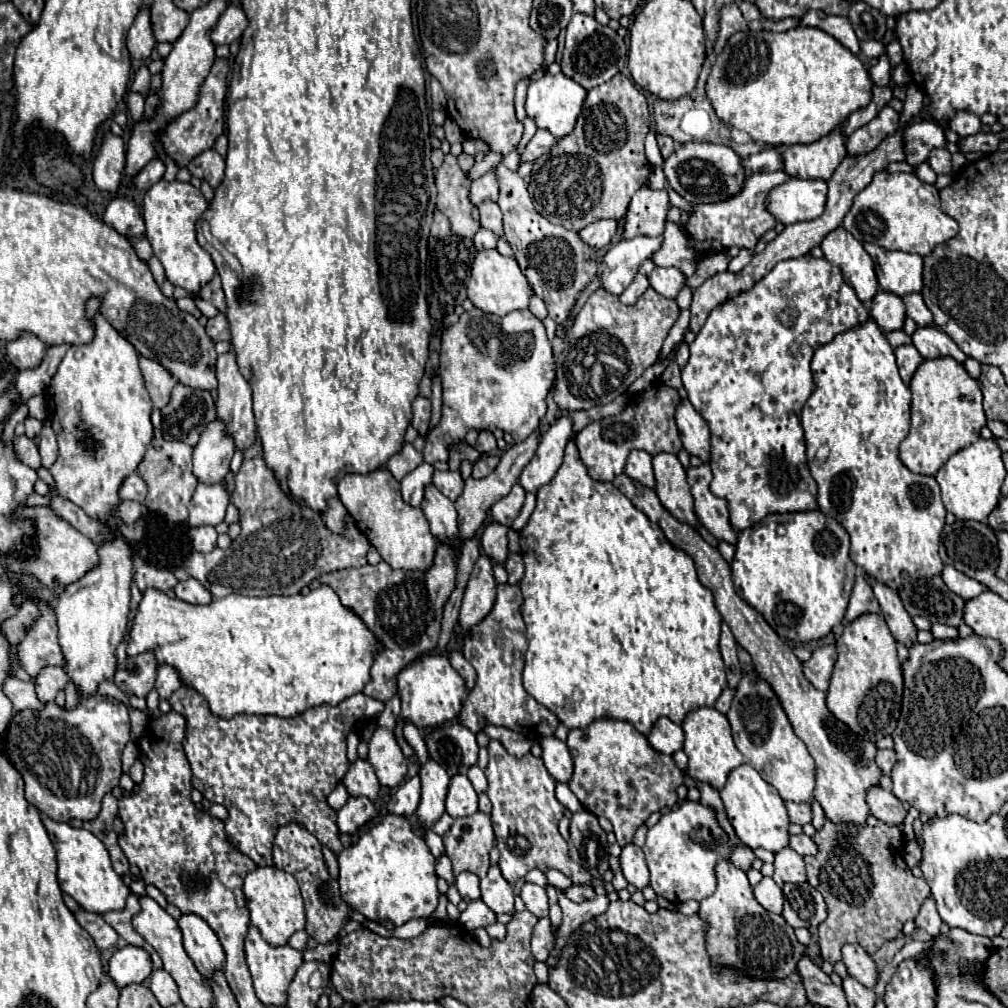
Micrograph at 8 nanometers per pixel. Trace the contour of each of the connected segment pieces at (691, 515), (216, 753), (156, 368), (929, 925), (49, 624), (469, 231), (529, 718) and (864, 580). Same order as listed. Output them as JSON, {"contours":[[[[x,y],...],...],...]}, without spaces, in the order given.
{"contours":[[[[655,454],[653,456],[657,496],[661,504],[679,520],[697,528],[699,520],[695,516],[693,494],[687,484],[685,470],[675,454]]],[[[187,686],[175,690],[169,702],[175,712],[187,718],[187,736],[183,748],[193,770],[193,788],[201,790],[203,796],[215,796],[215,802],[223,804],[229,810],[225,830],[239,852],[247,854],[257,866],[273,866],[271,848],[275,830],[287,822],[303,822],[303,826],[307,826],[307,830],[311,830],[311,834],[315,834],[323,846],[331,848],[335,856],[343,850],[339,830],[335,824],[337,812],[327,806],[327,794],[337,786],[337,782],[341,782],[343,774],[349,768],[345,756],[345,740],[351,730],[349,724],[363,724],[369,718],[377,718],[385,708],[381,700],[375,700],[359,692],[337,706],[323,704],[303,712],[297,718],[237,714],[231,720],[215,716],[209,710],[207,700],[197,690]]],[[[143,356],[139,358],[139,366],[155,408],[165,408],[171,400],[171,390],[175,386],[171,374],[167,374],[167,370],[163,370],[163,366],[159,366],[157,362],[151,362]]],[[[927,898],[925,904],[921,906],[921,912],[915,918],[915,926],[921,928],[921,930],[925,930],[929,936],[935,938],[935,936],[941,934],[941,924],[943,924],[943,920],[939,918],[935,900],[933,898]]],[[[37,600],[37,604],[39,618],[27,628],[15,654],[17,662],[31,678],[35,678],[45,666],[65,666],[65,658],[57,642],[55,608],[45,600]]],[[[453,154],[445,156],[443,166],[435,172],[437,184],[437,208],[451,220],[453,232],[461,238],[473,238],[481,225],[471,215],[471,204],[467,198],[469,180],[459,168]]],[[[499,584],[493,610],[465,634],[463,654],[473,664],[477,672],[477,682],[467,702],[463,704],[459,720],[475,734],[481,732],[487,724],[493,724],[515,730],[525,738],[543,738],[543,736],[553,736],[555,728],[559,726],[557,716],[551,714],[551,710],[547,710],[545,706],[541,706],[535,698],[531,698],[521,682],[523,662],[527,652],[525,624],[519,614],[521,604],[523,604],[523,596],[519,586]]],[[[859,568],[845,618],[847,618],[847,622],[851,622],[851,620],[855,620],[859,614],[867,614],[867,612],[879,614],[881,608],[879,608],[879,602],[877,602],[875,594],[873,594],[873,588],[871,588],[869,578],[867,578],[865,572]]]]}

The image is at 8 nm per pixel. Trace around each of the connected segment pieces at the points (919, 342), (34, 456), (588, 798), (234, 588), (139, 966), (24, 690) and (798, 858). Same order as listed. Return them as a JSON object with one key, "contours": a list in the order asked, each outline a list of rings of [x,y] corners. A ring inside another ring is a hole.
{"contours":[[[[917,328],[917,332],[913,334],[913,346],[927,360],[941,356],[951,356],[959,364],[965,364],[967,360],[967,356],[959,350],[959,346],[943,330],[937,328]]],[[[27,436],[15,438],[15,442],[13,442],[13,452],[15,452],[17,460],[21,460],[23,464],[27,464],[29,468],[33,468],[33,470],[41,468],[41,458],[39,458],[39,450],[37,450],[35,442],[33,442],[33,440],[29,440]]],[[[601,718],[587,728],[571,730],[567,746],[575,764],[569,788],[586,810],[611,820],[619,846],[631,844],[635,830],[649,814],[677,804],[677,786],[683,784],[685,772],[677,768],[673,756],[653,750],[647,736],[639,734],[633,724]]],[[[261,456],[243,460],[235,476],[231,502],[241,512],[239,538],[235,538],[227,550],[215,548],[211,554],[193,552],[183,564],[185,572],[199,580],[215,598],[223,598],[231,592],[243,596],[293,596],[321,574],[367,564],[369,542],[353,520],[347,520],[343,534],[333,534],[319,512],[291,502]]],[[[127,944],[119,948],[109,960],[109,976],[115,980],[119,988],[129,984],[141,984],[153,972],[151,956],[145,948]]],[[[7,676],[3,682],[3,692],[11,700],[15,712],[25,710],[25,708],[39,710],[39,706],[43,706],[35,694],[33,682],[23,682],[23,680],[17,680],[15,676]]],[[[785,848],[779,854],[775,854],[775,874],[773,880],[783,886],[787,882],[805,882],[805,860],[801,854],[797,854],[793,848]]]]}

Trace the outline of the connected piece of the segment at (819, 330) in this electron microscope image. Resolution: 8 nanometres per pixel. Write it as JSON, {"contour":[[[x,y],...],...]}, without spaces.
{"contour":[[[801,256],[779,262],[751,290],[717,306],[691,348],[689,364],[681,378],[693,408],[707,420],[711,430],[711,492],[727,498],[731,524],[745,530],[769,512],[795,512],[817,508],[817,484],[809,474],[805,458],[805,440],[801,426],[801,408],[811,396],[811,358],[817,346],[869,318],[855,290],[843,282],[841,270],[825,258]]]}

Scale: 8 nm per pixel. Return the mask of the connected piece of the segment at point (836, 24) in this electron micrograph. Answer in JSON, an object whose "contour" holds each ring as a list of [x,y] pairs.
{"contour":[[[809,10],[805,16],[801,16],[801,24],[819,28],[819,30],[831,34],[835,40],[839,40],[853,54],[861,52],[859,40],[855,36],[853,28],[851,28],[849,18],[845,18],[845,16],[843,18],[835,18],[835,16],[829,16],[829,14],[819,14],[819,10]]]}

